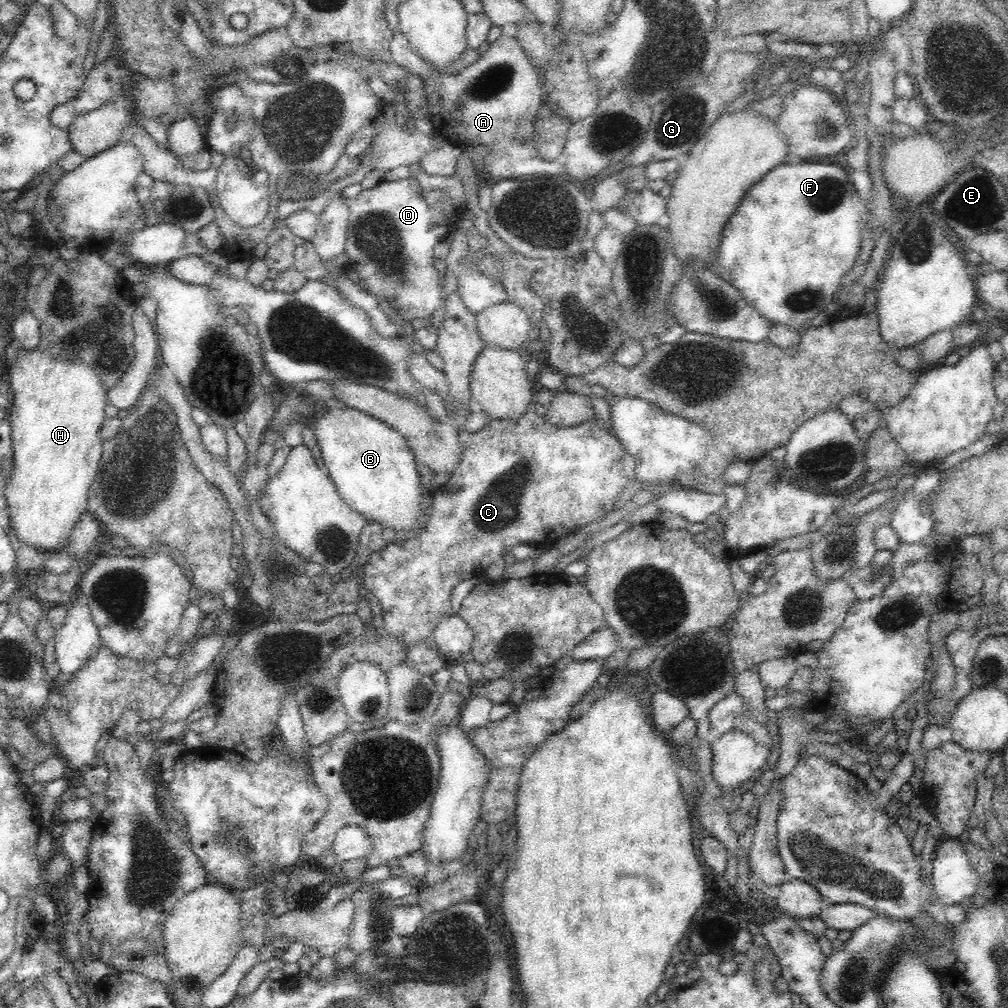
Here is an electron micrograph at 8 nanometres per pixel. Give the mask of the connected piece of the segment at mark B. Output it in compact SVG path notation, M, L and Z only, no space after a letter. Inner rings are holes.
M334 408L325 412L316 423L316 442L322 450L322 458L328 466L327 473L334 483L340 498L369 522L376 522L390 527L396 532L410 530L420 518L422 487L420 471L412 449L404 436L388 427L383 421L368 416L365 412L356 412L352 408Z

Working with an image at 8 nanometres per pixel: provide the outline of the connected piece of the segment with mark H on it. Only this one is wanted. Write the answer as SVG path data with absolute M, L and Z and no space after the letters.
M37 348L32 352L20 349L17 358L11 362L8 376L9 392L14 395L7 416L11 425L13 467L3 493L10 524L20 542L36 547L43 553L45 550L65 550L68 536L87 511L88 490L97 475L103 451L99 433L106 418L106 392L89 366L84 366L79 360L56 360L55 356Z

